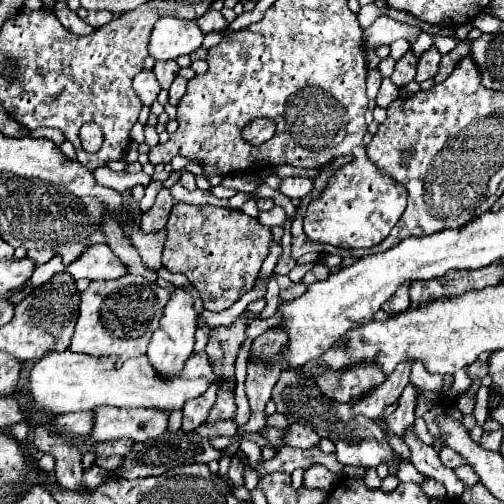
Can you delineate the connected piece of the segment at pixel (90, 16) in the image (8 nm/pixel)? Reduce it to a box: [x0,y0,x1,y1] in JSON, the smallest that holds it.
[78,9,116,29]

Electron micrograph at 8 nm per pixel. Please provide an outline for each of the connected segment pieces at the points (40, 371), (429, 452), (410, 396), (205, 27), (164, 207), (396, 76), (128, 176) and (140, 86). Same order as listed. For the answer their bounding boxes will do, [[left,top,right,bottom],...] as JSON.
[[30,351,226,413],[406,429,464,499],[386,387,416,437],[196,9,230,33],[142,189,174,233],[392,51,418,89],[94,166,151,193],[134,69,160,105]]

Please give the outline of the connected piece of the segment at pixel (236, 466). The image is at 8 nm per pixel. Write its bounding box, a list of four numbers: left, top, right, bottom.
[228,457,244,487]

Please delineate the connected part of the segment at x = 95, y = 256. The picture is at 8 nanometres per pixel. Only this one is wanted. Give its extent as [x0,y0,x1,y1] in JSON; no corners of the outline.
[66,243,128,281]

